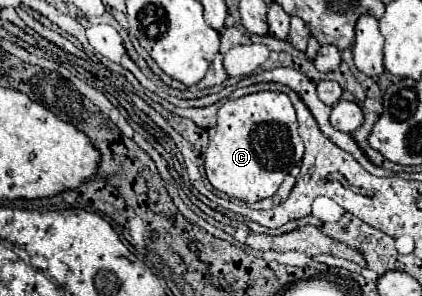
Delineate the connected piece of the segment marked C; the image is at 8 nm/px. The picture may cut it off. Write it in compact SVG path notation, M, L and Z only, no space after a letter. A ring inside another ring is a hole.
M262 91L228 99L218 109L218 123L210 131L210 143L204 153L204 169L212 187L232 199L254 203L272 197L288 171L302 161L304 145L298 135L294 107L284 93Z

